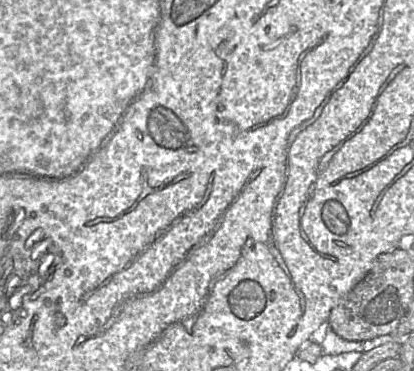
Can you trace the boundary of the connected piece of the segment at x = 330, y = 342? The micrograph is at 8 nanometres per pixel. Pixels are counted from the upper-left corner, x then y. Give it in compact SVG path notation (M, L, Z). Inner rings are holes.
M326 325L314 338L314 341L321 346L323 354L326 355L346 352L364 353L390 340L392 336L381 336L367 341L349 341L338 336L329 325Z

